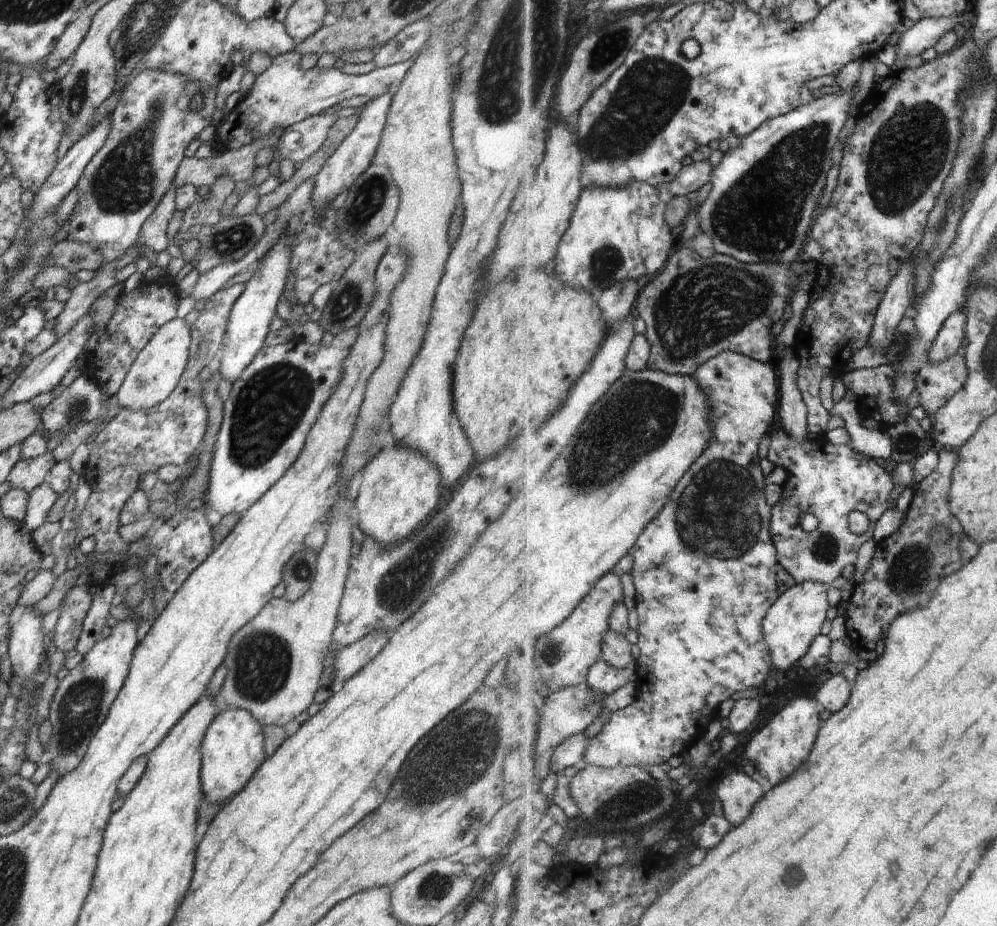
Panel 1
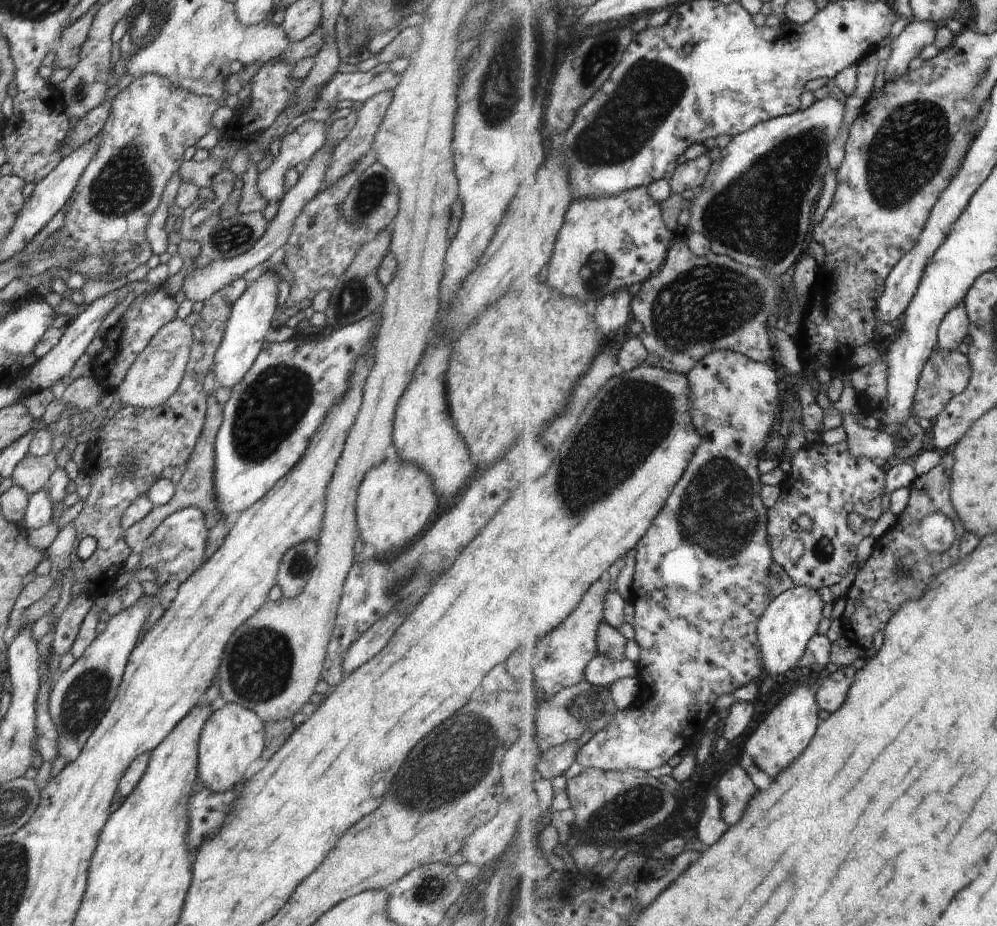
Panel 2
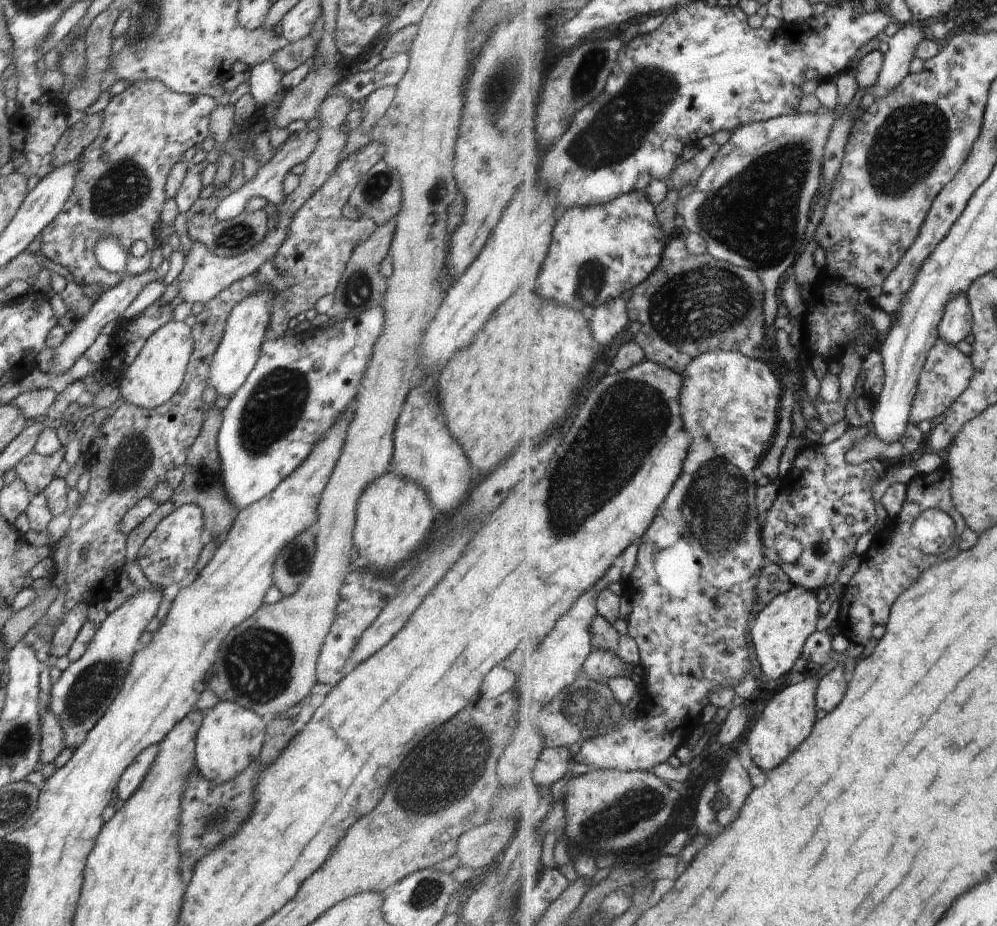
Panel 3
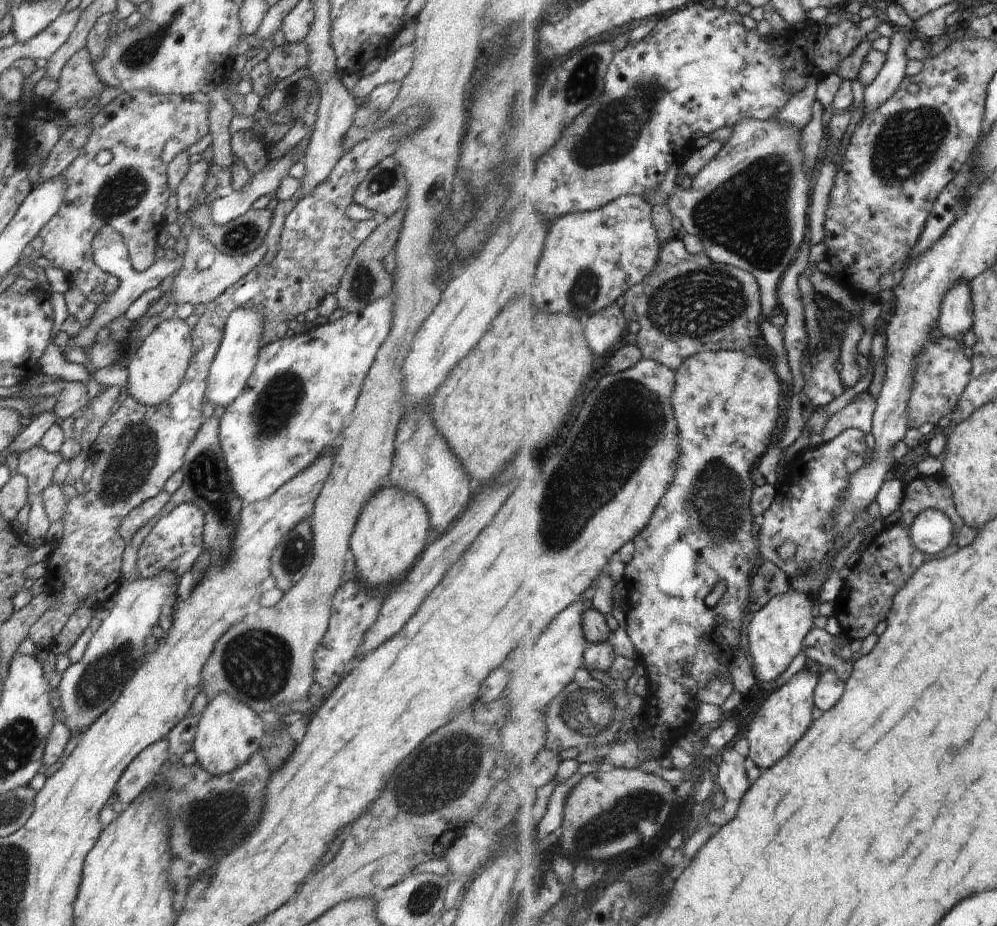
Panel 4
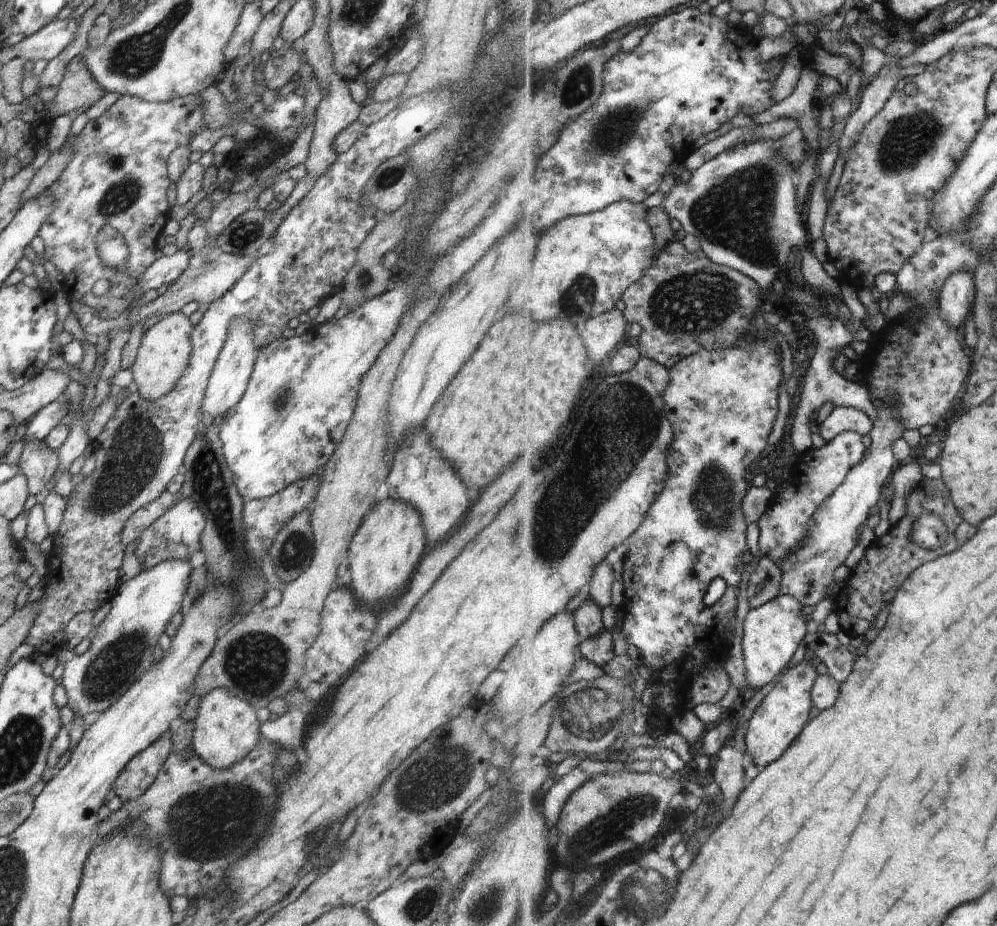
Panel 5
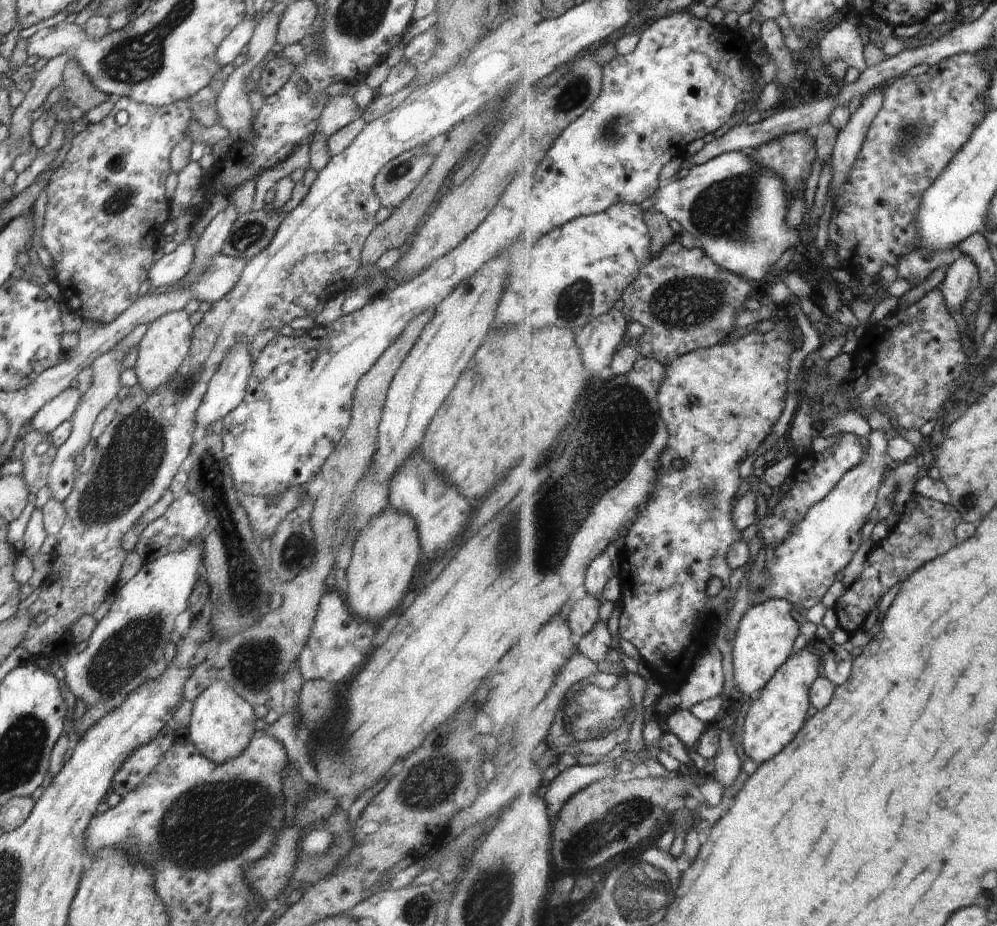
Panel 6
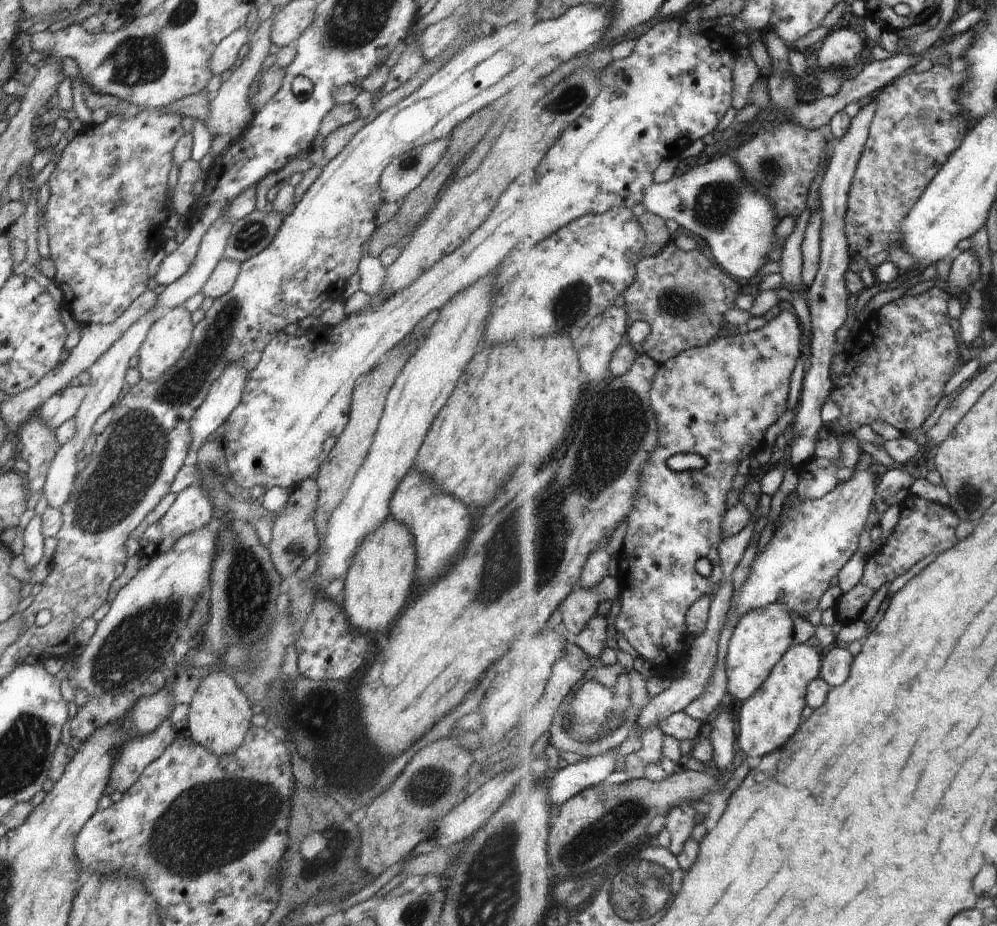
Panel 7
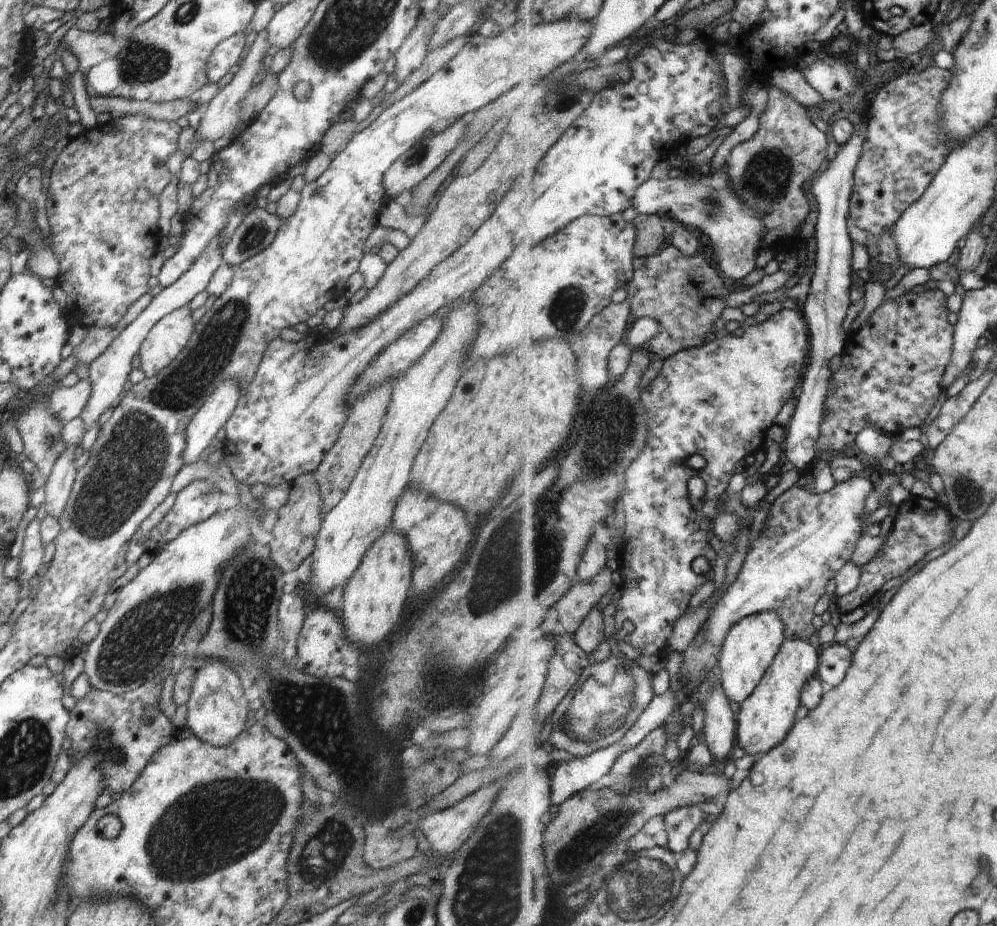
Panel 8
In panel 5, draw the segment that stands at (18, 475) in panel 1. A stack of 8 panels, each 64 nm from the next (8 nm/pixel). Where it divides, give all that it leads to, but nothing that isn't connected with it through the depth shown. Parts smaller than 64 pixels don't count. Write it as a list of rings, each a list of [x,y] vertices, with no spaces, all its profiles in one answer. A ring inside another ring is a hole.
[[[31,436],[18,462],[19,474],[26,478],[29,495],[37,495],[46,488],[57,470],[57,459],[56,450],[50,450],[43,441]]]

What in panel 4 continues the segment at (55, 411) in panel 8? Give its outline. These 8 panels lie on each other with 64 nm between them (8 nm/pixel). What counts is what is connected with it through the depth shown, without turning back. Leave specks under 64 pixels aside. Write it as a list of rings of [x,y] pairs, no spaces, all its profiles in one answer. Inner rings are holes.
[[[48,410],[40,415],[32,416],[30,420],[25,421],[23,430],[16,436],[16,439],[10,444],[5,456],[11,452],[17,452],[18,456],[26,450],[37,446],[40,440],[46,435],[46,432],[60,423],[60,419],[53,412]]]

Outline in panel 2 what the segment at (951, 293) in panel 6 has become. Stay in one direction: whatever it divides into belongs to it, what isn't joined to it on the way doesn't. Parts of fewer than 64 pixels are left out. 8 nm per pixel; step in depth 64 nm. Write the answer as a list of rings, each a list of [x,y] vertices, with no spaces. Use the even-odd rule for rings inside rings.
[[[960,304],[948,314],[948,318],[940,327],[938,350],[954,352],[960,348],[960,344],[964,343],[968,335],[970,335],[970,314],[966,304]]]

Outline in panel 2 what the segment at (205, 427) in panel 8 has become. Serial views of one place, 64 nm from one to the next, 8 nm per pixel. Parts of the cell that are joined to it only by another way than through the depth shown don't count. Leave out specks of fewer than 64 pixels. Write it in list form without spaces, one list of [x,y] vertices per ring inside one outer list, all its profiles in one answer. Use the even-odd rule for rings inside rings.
[[[267,269],[246,288],[242,296],[232,306],[222,344],[214,357],[214,371],[212,372],[215,377],[212,383],[214,387],[224,386],[230,390],[238,382],[242,382],[246,372],[252,368],[254,360],[258,358],[258,354],[262,350],[266,334],[270,331],[270,324],[278,315],[276,299],[278,298],[279,283],[282,281],[278,272]]]

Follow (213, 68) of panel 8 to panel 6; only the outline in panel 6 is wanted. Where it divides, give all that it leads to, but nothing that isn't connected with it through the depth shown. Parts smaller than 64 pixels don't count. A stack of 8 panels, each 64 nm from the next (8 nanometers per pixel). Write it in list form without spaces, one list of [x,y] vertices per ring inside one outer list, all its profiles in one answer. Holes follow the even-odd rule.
[[[246,14],[240,24],[237,24],[234,30],[224,38],[224,42],[216,50],[216,64],[218,66],[228,66],[228,64],[232,64],[236,60],[236,56],[241,54],[242,48],[250,42],[257,21],[256,18],[250,18],[250,15]]]

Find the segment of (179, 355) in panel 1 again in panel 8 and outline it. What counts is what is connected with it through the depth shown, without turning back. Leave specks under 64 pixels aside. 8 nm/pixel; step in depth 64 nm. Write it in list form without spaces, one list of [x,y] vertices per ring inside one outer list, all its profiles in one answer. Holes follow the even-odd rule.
[[[189,306],[165,315],[147,333],[141,343],[140,367],[146,377],[154,377],[167,368],[172,360],[186,347],[194,329]]]

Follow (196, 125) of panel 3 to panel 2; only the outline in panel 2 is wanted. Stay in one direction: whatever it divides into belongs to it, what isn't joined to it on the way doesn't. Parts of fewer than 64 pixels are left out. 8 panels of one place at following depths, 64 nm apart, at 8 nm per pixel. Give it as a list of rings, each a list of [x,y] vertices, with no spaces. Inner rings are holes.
[[[146,74],[131,82],[112,99],[112,110],[102,127],[98,138],[98,150],[84,169],[72,196],[68,199],[68,212],[64,226],[57,230],[56,250],[72,248],[82,254],[74,264],[74,273],[82,274],[86,281],[89,278],[102,276],[107,281],[128,274],[138,266],[146,264],[153,255],[152,248],[144,236],[146,224],[160,204],[168,180],[179,171],[184,151],[195,146],[202,136],[210,130],[214,112],[219,107],[217,100],[206,95],[197,95],[188,90],[174,88],[170,80],[158,74]],[[104,252],[116,252],[116,264],[108,266],[102,260]]]

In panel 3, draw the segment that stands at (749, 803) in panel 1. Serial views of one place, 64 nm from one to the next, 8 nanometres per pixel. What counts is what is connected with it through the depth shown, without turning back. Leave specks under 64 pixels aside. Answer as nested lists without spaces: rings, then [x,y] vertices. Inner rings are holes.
[[[745,754],[732,755],[719,780],[722,796],[729,799],[728,805],[718,811],[718,822],[724,828],[730,826],[740,816],[750,792],[754,790],[754,784],[746,766],[746,758]]]

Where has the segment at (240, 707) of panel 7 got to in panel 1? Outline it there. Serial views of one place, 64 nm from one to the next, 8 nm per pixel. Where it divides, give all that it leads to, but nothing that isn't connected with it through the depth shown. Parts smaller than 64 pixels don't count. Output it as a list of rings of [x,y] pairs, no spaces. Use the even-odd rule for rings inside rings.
[[[228,708],[222,711],[222,714],[208,726],[206,736],[202,740],[200,780],[201,792],[212,804],[220,802],[221,805],[224,805],[238,792],[244,790],[246,784],[250,782],[250,778],[254,776],[254,772],[260,768],[266,759],[265,738],[262,728],[263,726],[256,722],[256,718],[250,712],[241,708]]]

